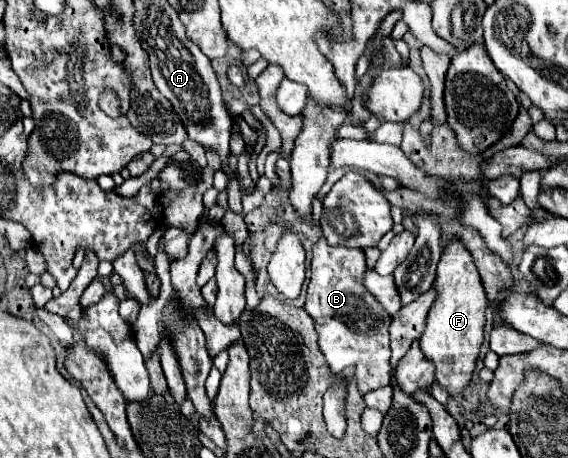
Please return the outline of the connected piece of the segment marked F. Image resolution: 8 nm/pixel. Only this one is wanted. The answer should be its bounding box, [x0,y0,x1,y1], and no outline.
[421,239,487,395]

